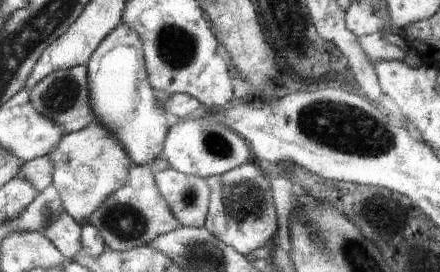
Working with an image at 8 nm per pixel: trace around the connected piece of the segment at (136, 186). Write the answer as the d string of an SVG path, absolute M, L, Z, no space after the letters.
M132 165L128 170L128 180L122 188L118 188L114 194L106 198L106 202L90 214L88 225L94 225L102 235L104 242L114 252L124 252L131 248L150 244L151 240L168 234L176 228L180 228L178 218L172 214L168 202L160 194L156 186L153 171L147 166Z

